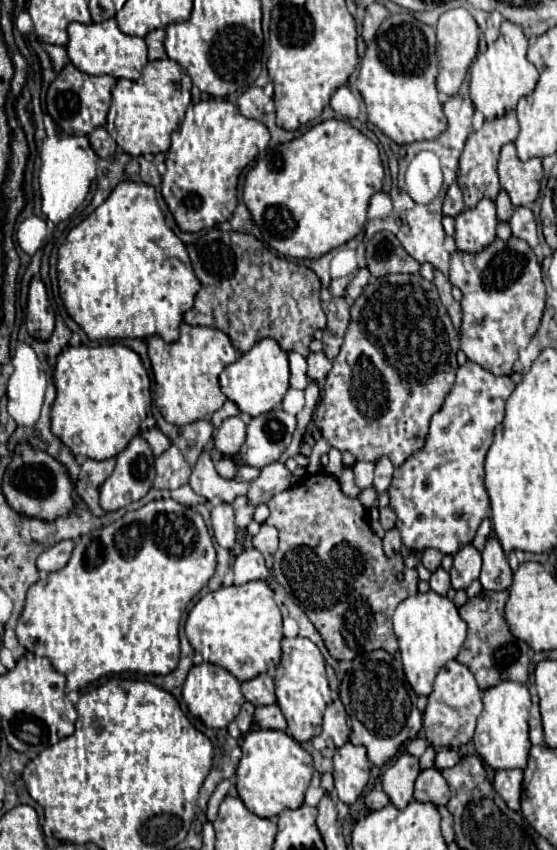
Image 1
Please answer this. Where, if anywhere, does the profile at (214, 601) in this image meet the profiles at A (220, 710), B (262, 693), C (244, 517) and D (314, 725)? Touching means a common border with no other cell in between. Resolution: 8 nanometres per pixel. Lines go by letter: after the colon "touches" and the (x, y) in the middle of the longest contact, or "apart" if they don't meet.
A: touches (225, 669)
B: touches (257, 676)
C: apart
D: touches (281, 655)

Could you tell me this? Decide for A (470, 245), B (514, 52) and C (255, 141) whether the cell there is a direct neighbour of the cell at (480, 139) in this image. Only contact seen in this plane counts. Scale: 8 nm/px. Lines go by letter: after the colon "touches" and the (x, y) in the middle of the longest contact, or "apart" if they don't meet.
A: touches (480, 200)
B: touches (500, 116)
C: apart

